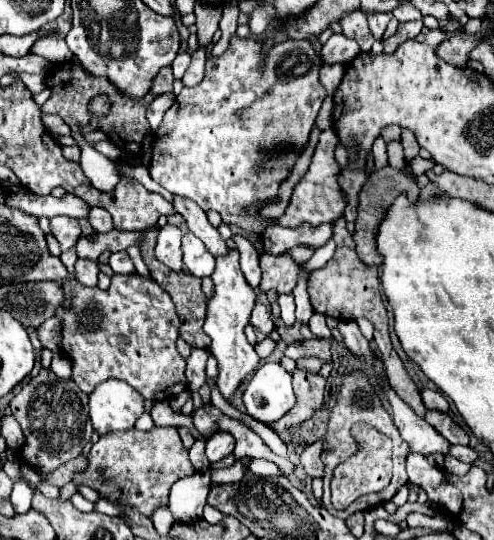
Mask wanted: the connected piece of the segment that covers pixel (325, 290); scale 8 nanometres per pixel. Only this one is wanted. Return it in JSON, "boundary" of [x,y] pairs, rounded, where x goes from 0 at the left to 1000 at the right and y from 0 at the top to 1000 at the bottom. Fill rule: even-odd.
{"boundary":[[[686,402],[674,413],[674,446],[682,450],[678,472],[666,480],[666,487],[658,494],[626,506],[626,554],[630,554],[638,580],[678,587],[678,591],[702,591],[702,594],[727,591],[727,587],[743,587],[747,594],[755,594],[759,598],[759,639],[771,650],[771,665],[775,665],[779,683],[783,683],[787,713],[824,750],[832,750],[832,757],[848,772],[856,772],[864,765],[864,757],[848,735],[848,720],[828,702],[812,665],[804,661],[804,654],[787,631],[787,613],[783,613],[787,594],[783,594],[783,572],[779,572],[779,546],[775,546],[775,528],[767,520],[763,491],[739,491],[727,480],[727,472],[719,469],[715,435],[702,428],[694,402]]]}

